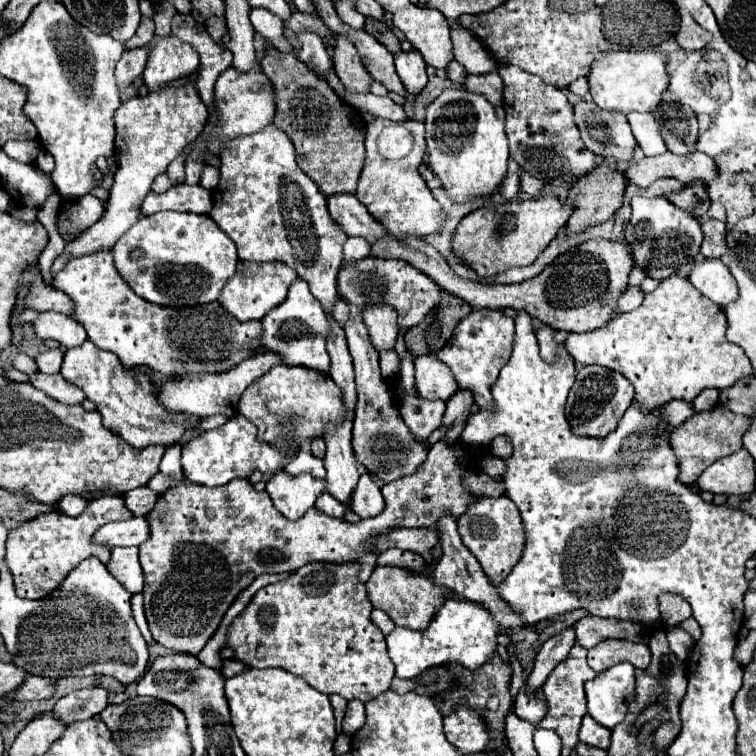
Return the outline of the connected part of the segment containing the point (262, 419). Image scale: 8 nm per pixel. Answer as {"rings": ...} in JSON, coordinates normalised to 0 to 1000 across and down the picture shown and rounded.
{"rings":[[[364,483],[324,515],[316,530],[316,546],[340,565],[345,583],[374,597],[390,597],[403,583],[425,578],[433,560],[454,557],[456,541],[451,515],[438,504],[435,496],[403,485]]]}

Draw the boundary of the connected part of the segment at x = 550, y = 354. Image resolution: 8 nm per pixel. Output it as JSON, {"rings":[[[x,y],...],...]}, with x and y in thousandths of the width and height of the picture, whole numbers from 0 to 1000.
{"rings":[[[718,430],[716,435],[708,438],[710,443],[710,451],[716,456],[716,472],[721,478],[731,478],[734,475],[734,462],[737,462],[737,454],[734,454],[734,435],[729,435],[726,430]]]}

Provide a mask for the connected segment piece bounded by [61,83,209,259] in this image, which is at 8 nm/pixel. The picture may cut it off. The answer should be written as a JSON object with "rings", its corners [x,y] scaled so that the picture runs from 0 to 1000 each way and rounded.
{"rings":[[[255,110],[239,115],[221,112],[216,118],[197,120],[194,126],[181,126],[160,136],[160,142],[152,147],[152,194],[160,216],[152,229],[152,242],[144,253],[144,263],[139,269],[139,282],[123,300],[89,321],[81,337],[102,343],[128,332],[144,332],[152,319],[184,292],[187,269],[197,255],[202,237],[218,229],[221,218],[242,200],[242,194],[263,181],[269,165],[274,163],[274,155],[274,142],[266,136]]]}

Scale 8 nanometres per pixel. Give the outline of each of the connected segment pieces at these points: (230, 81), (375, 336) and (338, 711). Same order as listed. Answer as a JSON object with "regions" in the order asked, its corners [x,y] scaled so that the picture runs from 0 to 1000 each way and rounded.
{"regions":[[[[339,42],[336,46],[336,62],[340,63],[340,83],[343,89],[337,91],[337,97],[313,97],[311,91],[300,91],[298,97],[292,97],[292,102],[284,110],[284,147],[290,149],[290,168],[276,171],[276,176],[266,176],[274,181],[274,187],[269,192],[263,192],[263,197],[255,197],[245,213],[245,242],[250,245],[261,245],[263,234],[266,234],[266,224],[269,224],[269,213],[261,213],[263,205],[271,202],[284,202],[295,187],[316,181],[316,179],[327,179],[327,176],[337,176],[343,171],[348,171],[353,163],[361,160],[364,152],[364,139],[361,139],[361,123],[358,123],[358,107],[353,102],[348,102],[348,94],[344,89],[344,79],[351,71],[351,52]]],[[[507,401],[485,403],[480,409],[480,425],[499,464],[520,462],[528,435],[525,435],[525,414],[522,409],[517,409],[517,403]]],[[[435,919],[435,927],[440,933],[440,940],[443,940],[443,951],[446,951],[446,967],[451,967],[451,954],[454,954],[454,946],[456,946],[456,938],[459,938],[459,927],[448,919]]]]}

